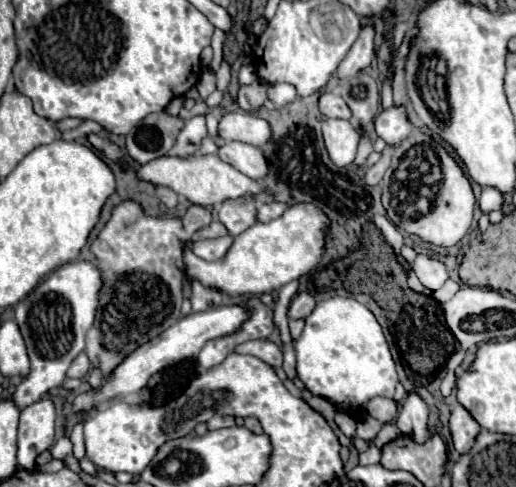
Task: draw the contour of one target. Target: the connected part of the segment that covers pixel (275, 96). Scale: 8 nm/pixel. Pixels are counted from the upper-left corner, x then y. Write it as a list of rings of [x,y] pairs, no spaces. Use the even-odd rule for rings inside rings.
[[[273,84],[267,90],[267,98],[275,104],[275,106],[285,106],[289,102],[295,100],[295,88],[287,86],[287,84]]]

